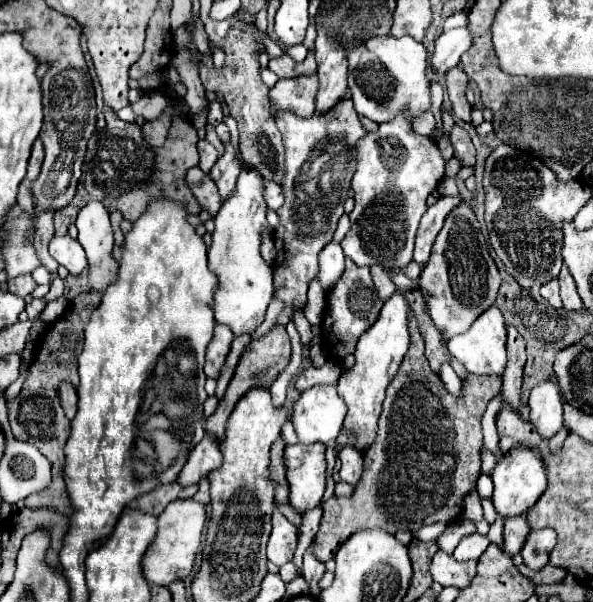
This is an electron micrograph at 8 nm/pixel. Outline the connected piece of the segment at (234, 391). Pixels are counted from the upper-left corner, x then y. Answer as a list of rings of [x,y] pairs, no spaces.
[[[272,327],[270,333],[266,333],[264,337],[252,339],[240,357],[240,363],[238,363],[236,373],[234,373],[234,377],[232,377],[226,393],[224,393],[224,399],[218,403],[218,409],[206,419],[206,433],[210,433],[212,437],[222,441],[226,419],[230,417],[236,403],[244,397],[244,393],[254,389],[254,387],[270,387],[272,381],[284,371],[284,367],[288,363],[290,363],[290,339],[288,339],[288,333],[284,327]]]

